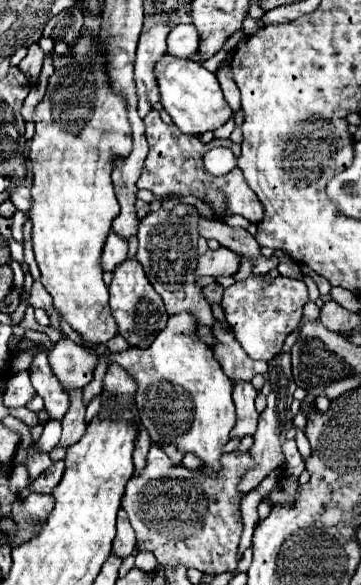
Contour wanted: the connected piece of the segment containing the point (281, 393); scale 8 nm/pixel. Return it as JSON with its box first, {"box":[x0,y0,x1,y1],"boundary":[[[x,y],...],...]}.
{"box":[237,353,297,495],"boundary":[[[279,353],[275,359],[269,361],[269,375],[267,375],[269,383],[271,383],[271,393],[267,395],[267,407],[265,411],[261,413],[261,419],[259,419],[259,427],[257,427],[257,433],[255,433],[255,441],[249,449],[253,461],[255,461],[255,467],[249,469],[243,479],[239,481],[237,485],[237,491],[241,495],[253,491],[259,487],[259,483],[275,469],[279,469],[283,465],[283,457],[281,457],[281,445],[285,443],[285,435],[287,431],[293,427],[293,413],[291,413],[291,401],[293,401],[293,391],[297,389],[293,377],[291,377],[291,355],[289,353]]]}

